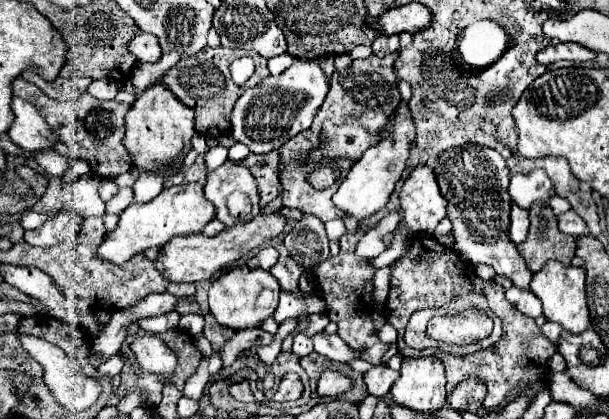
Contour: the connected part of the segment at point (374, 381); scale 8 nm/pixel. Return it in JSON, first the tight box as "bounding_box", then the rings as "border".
{"bounding_box":[363,366,399,398],"border":[[[373,366],[369,372],[363,374],[365,378],[365,386],[367,392],[377,396],[377,398],[385,398],[393,386],[393,382],[399,378],[399,372],[391,370],[389,366]]]}

